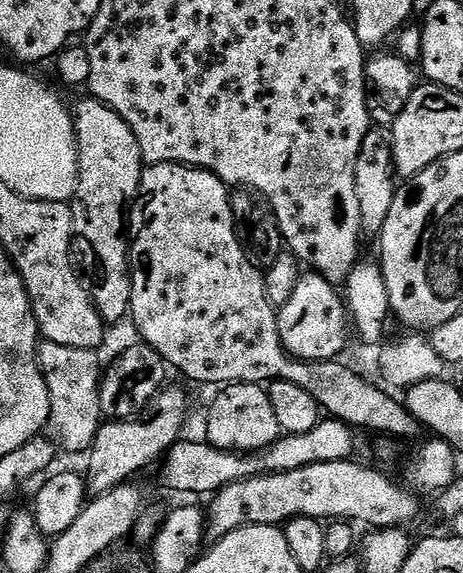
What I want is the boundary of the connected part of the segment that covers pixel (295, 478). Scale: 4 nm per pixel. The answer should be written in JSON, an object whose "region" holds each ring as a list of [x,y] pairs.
{"region":[[[351,459],[341,461],[325,461],[305,465],[301,469],[287,471],[283,475],[256,475],[254,479],[237,481],[233,485],[223,487],[215,492],[210,500],[211,508],[206,508],[207,534],[218,541],[223,536],[233,533],[238,527],[279,527],[291,519],[307,517],[320,521],[350,521],[352,524],[364,523],[367,529],[403,529],[419,515],[419,503],[414,499],[406,486],[398,487],[391,479],[386,479],[379,471],[371,467],[362,467]]]}

